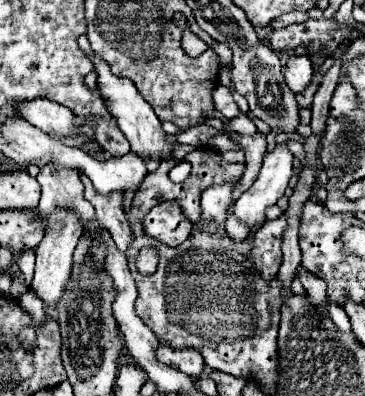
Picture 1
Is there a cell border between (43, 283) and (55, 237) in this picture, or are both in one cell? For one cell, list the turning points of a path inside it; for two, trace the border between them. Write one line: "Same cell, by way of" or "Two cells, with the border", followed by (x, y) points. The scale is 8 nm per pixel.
Same cell, by way of (45, 259)

